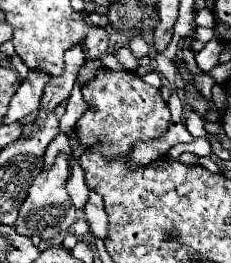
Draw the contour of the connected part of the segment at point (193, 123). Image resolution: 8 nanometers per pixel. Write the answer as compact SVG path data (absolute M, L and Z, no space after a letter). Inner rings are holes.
M191 112L191 116L189 116L189 120L185 122L185 126L187 126L187 130L189 130L195 138L207 138L207 136L209 136L207 130L203 128L203 120L201 120L195 112Z

